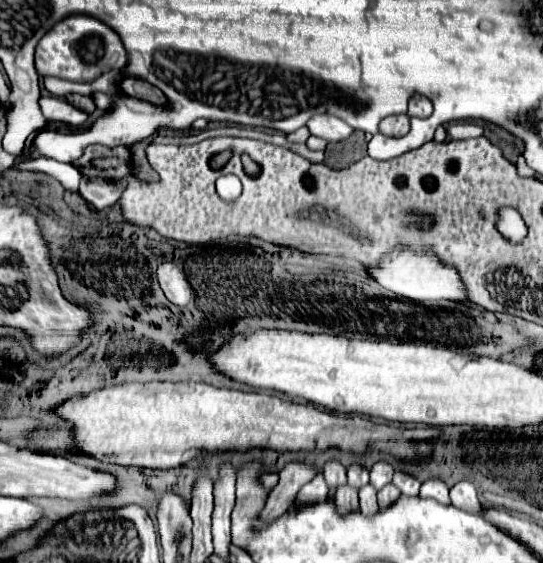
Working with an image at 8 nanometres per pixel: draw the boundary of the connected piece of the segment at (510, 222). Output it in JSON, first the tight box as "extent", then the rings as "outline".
{"extent":[495,207,527,243],"outline":[[[501,207],[495,227],[509,243],[521,243],[527,235],[527,225],[521,219],[519,211],[513,207]]]}

